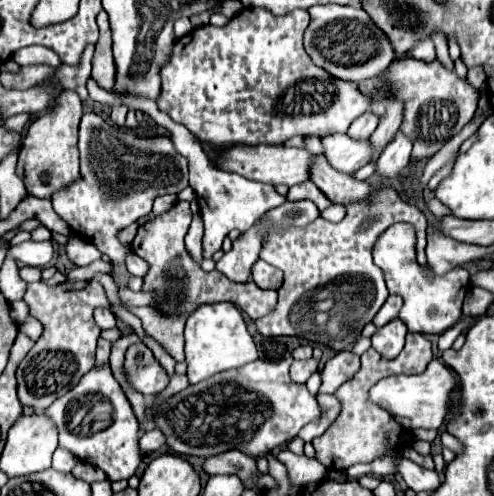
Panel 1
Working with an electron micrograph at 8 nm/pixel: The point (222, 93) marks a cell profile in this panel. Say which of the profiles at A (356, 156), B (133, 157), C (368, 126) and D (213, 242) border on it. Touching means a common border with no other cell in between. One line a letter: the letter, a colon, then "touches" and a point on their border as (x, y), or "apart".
A: touches (333, 133)
B: apart
C: touches (355, 119)
D: touches (190, 131)

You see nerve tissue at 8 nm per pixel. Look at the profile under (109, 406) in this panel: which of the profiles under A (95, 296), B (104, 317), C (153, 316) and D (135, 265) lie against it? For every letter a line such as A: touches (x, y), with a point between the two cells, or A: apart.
A: touches (70, 388)
B: apart
C: apart
D: apart

